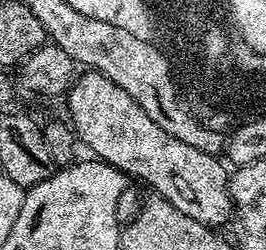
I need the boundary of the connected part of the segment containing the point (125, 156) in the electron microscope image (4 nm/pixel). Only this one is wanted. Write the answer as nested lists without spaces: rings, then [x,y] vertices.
[[[85,71],[85,76],[79,75],[71,85],[68,99],[69,123],[72,125],[77,139],[87,149],[91,148],[93,155],[113,168],[119,168],[127,177],[143,180],[142,184],[149,186],[152,182],[158,184],[158,152],[156,140],[160,142],[160,134],[156,134],[156,122],[148,118],[144,108],[123,88],[107,78],[102,72]]]

